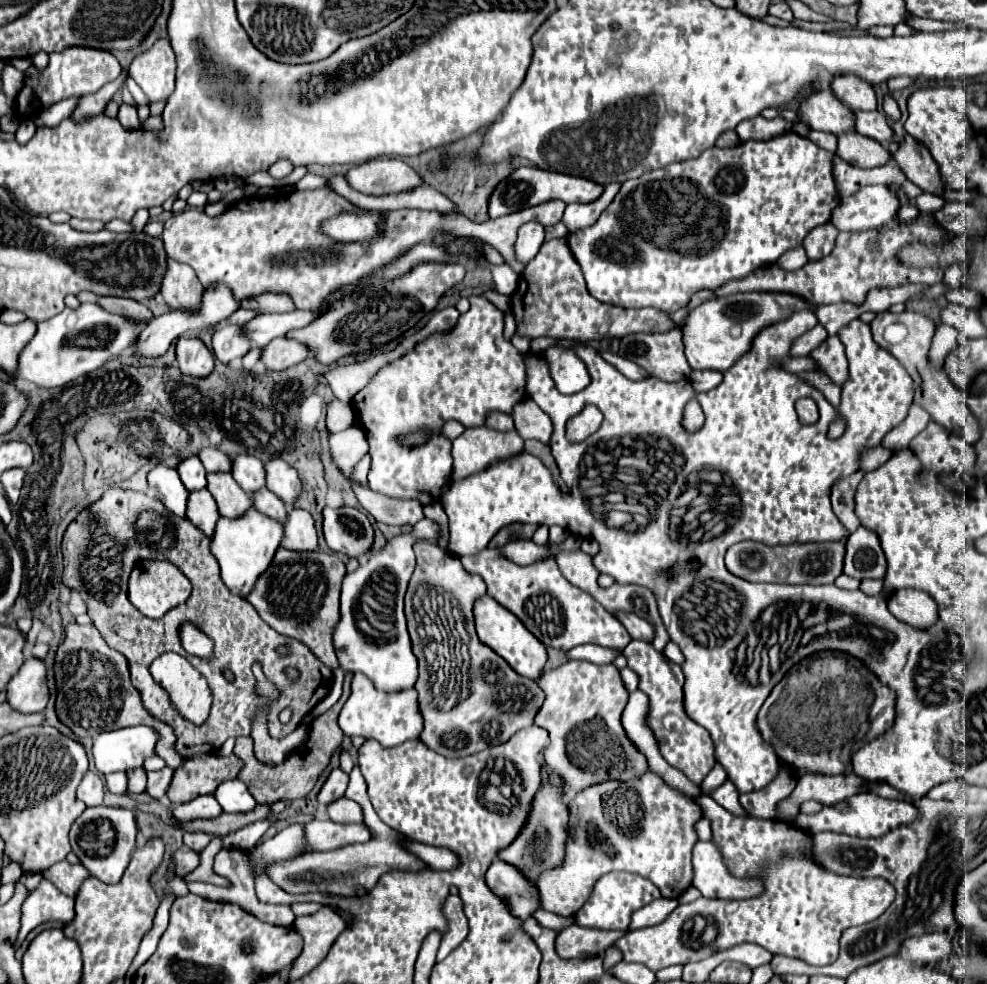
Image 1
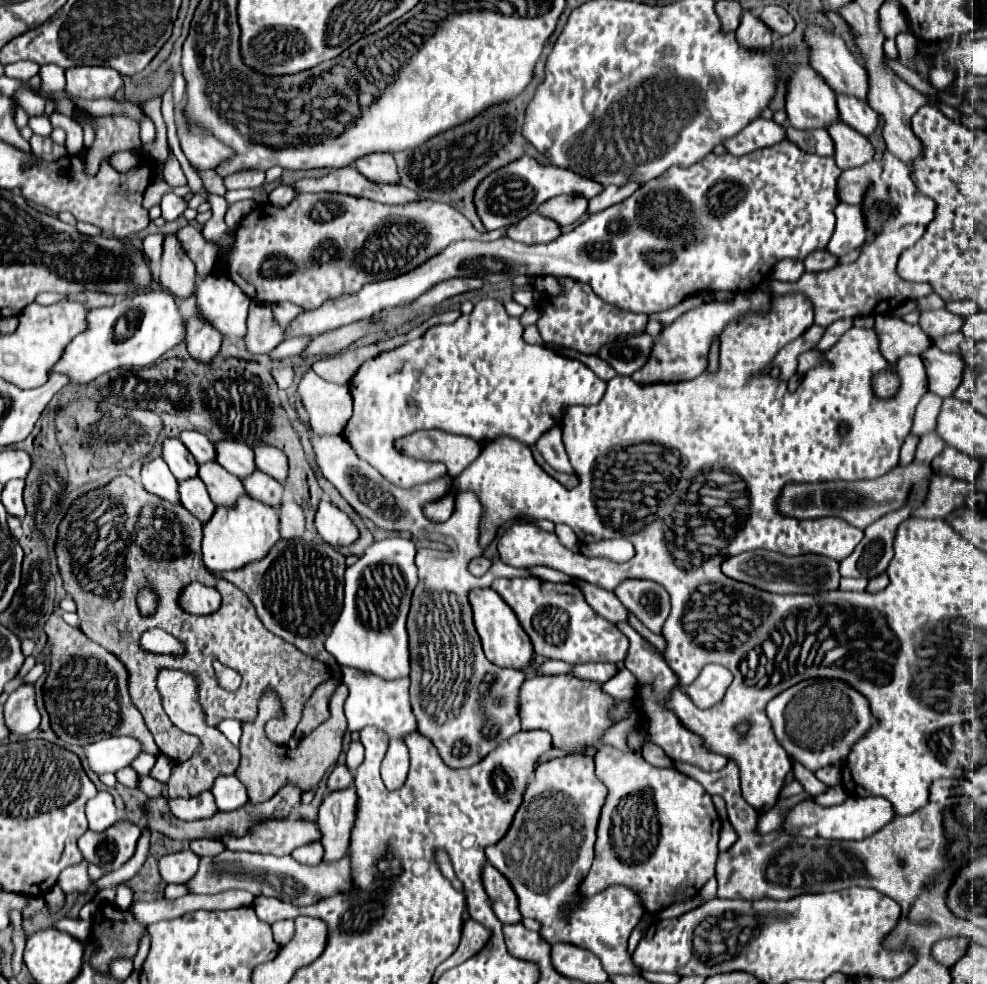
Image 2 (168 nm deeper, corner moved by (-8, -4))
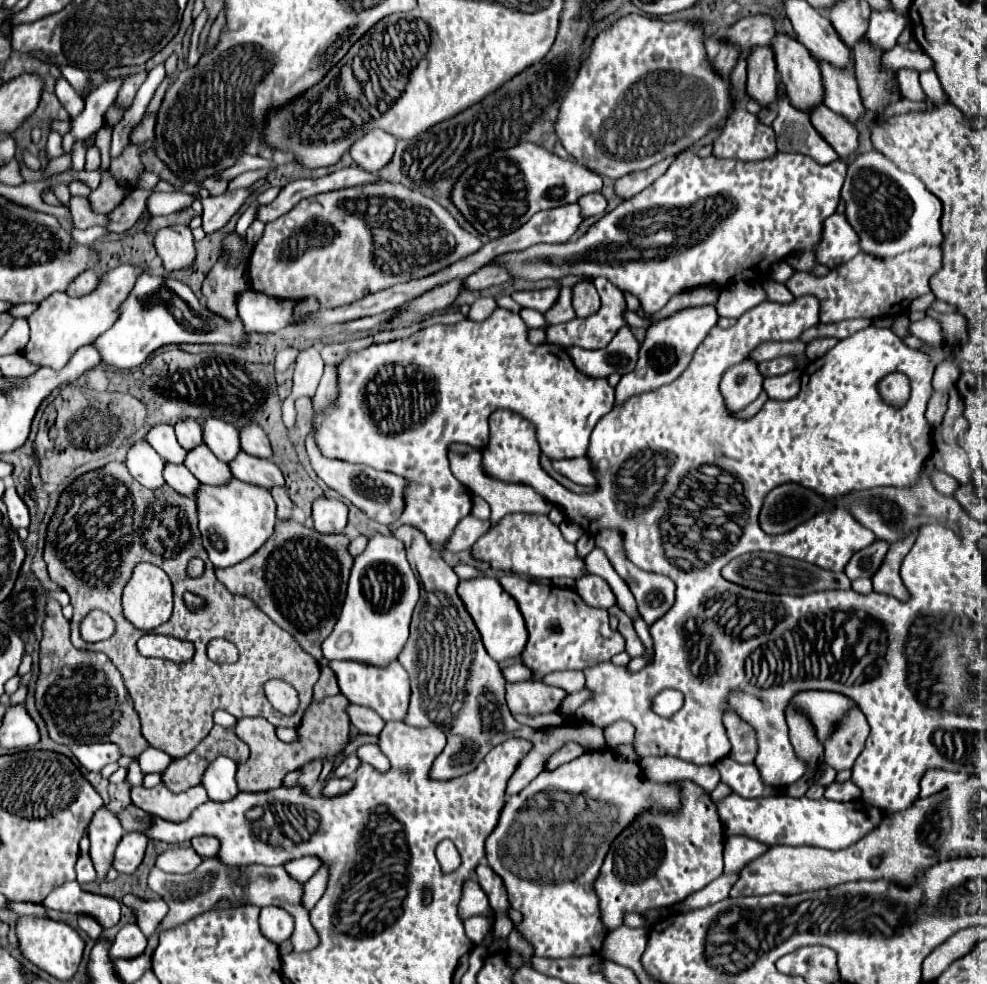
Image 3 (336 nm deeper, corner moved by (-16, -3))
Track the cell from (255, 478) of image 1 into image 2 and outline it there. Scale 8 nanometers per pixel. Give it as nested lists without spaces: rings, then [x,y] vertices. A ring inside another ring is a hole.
[[[222,439],[214,443],[214,447],[216,447],[216,463],[220,463],[226,471],[234,473],[236,477],[242,479],[256,469],[254,453],[248,445],[230,441],[230,439]]]

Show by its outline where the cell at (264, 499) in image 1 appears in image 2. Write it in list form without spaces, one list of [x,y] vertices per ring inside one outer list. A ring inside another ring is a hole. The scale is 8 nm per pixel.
[[[256,469],[252,475],[248,475],[248,479],[242,479],[242,483],[250,497],[254,497],[262,503],[268,503],[272,507],[280,505],[282,485],[276,479],[272,479],[270,475],[264,475],[262,471]]]

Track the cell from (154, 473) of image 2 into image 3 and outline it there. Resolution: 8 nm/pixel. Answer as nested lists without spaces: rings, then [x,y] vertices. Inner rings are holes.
[[[136,442],[128,450],[126,466],[128,466],[130,474],[142,486],[146,486],[150,490],[158,490],[158,488],[166,486],[166,480],[162,474],[166,468],[166,462],[164,462],[164,458],[160,458],[160,454],[156,454],[156,450],[152,450],[152,446],[148,442]]]

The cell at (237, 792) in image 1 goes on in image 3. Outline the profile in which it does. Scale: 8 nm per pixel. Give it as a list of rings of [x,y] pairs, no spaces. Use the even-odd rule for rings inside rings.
[[[220,756],[212,762],[212,766],[208,766],[202,778],[202,786],[208,790],[210,800],[226,802],[240,792],[236,782],[236,770],[238,764],[232,762],[228,756]]]

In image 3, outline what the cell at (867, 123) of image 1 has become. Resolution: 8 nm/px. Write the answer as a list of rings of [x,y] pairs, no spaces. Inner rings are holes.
[[[820,62],[822,66],[822,78],[824,78],[824,104],[834,110],[836,114],[842,114],[850,122],[860,120],[866,114],[866,108],[862,104],[856,76],[850,70],[836,70],[832,66],[826,66],[826,62]]]

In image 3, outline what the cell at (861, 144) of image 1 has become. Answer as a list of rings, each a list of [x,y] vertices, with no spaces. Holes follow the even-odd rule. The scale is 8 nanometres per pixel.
[[[818,106],[810,112],[810,120],[840,158],[846,160],[858,150],[858,130],[846,118],[840,118],[840,114],[828,110],[826,106]]]

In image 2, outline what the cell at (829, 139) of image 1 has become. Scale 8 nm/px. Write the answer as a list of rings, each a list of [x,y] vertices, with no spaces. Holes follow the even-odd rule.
[[[790,123],[784,125],[786,129],[786,139],[790,143],[796,143],[796,147],[800,147],[802,151],[808,153],[816,153],[816,155],[832,155],[834,153],[834,143],[830,139],[830,135],[824,129],[794,129]]]

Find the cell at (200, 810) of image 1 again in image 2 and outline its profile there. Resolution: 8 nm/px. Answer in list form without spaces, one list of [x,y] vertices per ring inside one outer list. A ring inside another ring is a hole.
[[[162,791],[162,797],[168,799],[172,815],[176,819],[182,819],[182,821],[208,819],[208,817],[212,817],[218,811],[210,791],[202,791],[200,795],[190,797],[190,799],[170,799],[170,797],[166,797],[166,791]]]

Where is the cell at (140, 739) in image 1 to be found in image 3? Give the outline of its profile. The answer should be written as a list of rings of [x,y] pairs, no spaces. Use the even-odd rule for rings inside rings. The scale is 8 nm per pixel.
[[[112,742],[74,746],[72,752],[86,770],[96,770],[96,772],[100,772],[110,762],[118,762],[118,758],[122,756],[118,744],[112,744]]]

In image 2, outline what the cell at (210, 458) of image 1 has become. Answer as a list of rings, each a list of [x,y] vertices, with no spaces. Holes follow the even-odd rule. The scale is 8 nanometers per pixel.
[[[182,431],[182,433],[180,433],[180,441],[186,445],[186,449],[194,455],[194,459],[196,459],[198,463],[216,461],[214,445],[208,441],[206,435],[202,435],[202,433],[198,433],[198,431]]]

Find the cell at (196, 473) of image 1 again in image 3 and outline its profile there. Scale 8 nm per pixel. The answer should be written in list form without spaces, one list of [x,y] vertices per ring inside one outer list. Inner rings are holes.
[[[160,424],[160,426],[154,426],[146,440],[150,442],[150,446],[170,464],[184,464],[186,460],[186,450],[178,444],[176,440],[176,434],[174,434],[174,428],[168,426],[168,424]]]

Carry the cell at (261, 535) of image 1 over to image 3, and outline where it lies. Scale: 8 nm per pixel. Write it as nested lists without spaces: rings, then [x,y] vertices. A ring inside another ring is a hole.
[[[232,480],[226,486],[204,486],[196,494],[198,524],[204,548],[214,568],[234,566],[252,556],[272,534],[276,526],[276,502],[272,494],[260,486]]]

